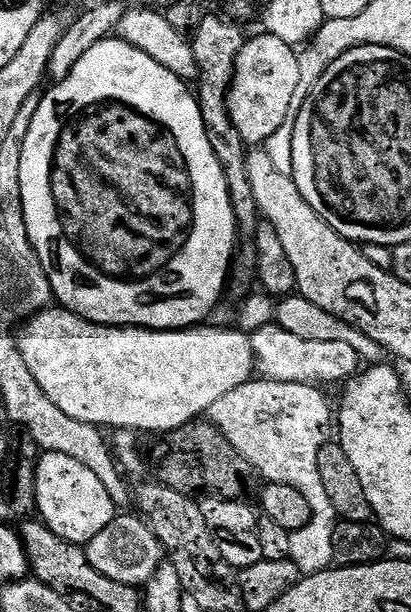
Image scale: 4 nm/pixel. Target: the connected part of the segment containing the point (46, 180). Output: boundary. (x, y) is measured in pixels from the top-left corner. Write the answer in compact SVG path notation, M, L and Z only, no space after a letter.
M108 39L97 43L97 47L85 51L85 55L81 55L81 59L77 63L77 67L73 67L73 71L69 71L69 75L61 82L52 84L52 89L47 94L39 97L39 106L37 107L37 115L33 115L33 123L29 123L29 135L25 135L25 143L21 151L21 199L23 200L23 214L25 215L25 227L27 234L31 240L31 246L35 249L35 254L39 256L41 267L45 271L45 275L51 284L51 292L54 300L58 302L62 308L68 309L70 313L76 313L79 317L84 317L86 321L93 321L96 325L114 325L116 327L138 327L141 329L190 329L198 326L211 312L215 309L215 304L223 297L223 289L228 288L229 274L233 268L233 262L237 256L237 244L235 245L235 237L240 236L239 226L235 224L235 212L233 211L233 203L229 195L229 187L225 179L225 171L221 167L221 163L217 159L217 155L213 151L213 147L209 143L209 135L205 131L205 123L201 119L201 111L199 110L199 98L194 92L189 90L188 82L181 80L177 75L173 75L173 71L169 71L165 67L161 67L161 63L157 63L155 59L149 59L149 55L145 55L143 51L137 51L135 47L120 41L118 39Z

